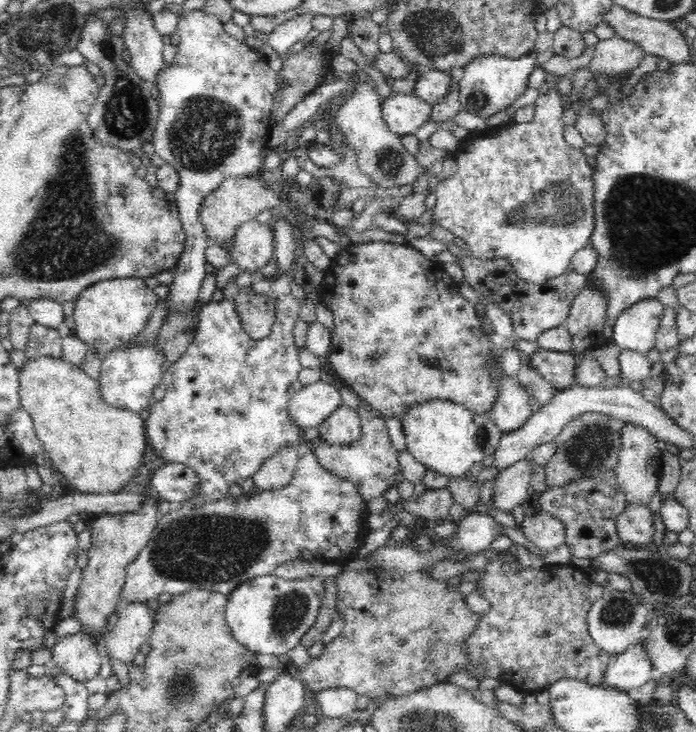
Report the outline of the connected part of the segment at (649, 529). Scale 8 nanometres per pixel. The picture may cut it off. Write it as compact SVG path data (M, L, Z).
M648 507L629 508L618 517L617 533L622 544L643 547L653 542L654 515Z

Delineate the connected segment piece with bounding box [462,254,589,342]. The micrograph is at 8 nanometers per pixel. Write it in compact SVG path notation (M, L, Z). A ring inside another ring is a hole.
M467 254L462 260L462 268L464 280L477 294L502 306L513 322L513 333L526 342L538 342L538 338L546 330L565 324L576 296L589 279L589 276L574 270L564 276L552 278L542 286L528 284L518 278L506 259L478 260Z

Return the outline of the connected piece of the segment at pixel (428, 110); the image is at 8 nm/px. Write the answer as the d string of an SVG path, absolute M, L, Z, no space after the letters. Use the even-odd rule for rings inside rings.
M394 93L384 102L382 111L392 131L411 135L431 120L433 105L416 94Z

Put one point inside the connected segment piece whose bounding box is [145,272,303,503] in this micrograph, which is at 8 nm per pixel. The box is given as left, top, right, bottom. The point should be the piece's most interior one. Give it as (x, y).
(226, 408)

